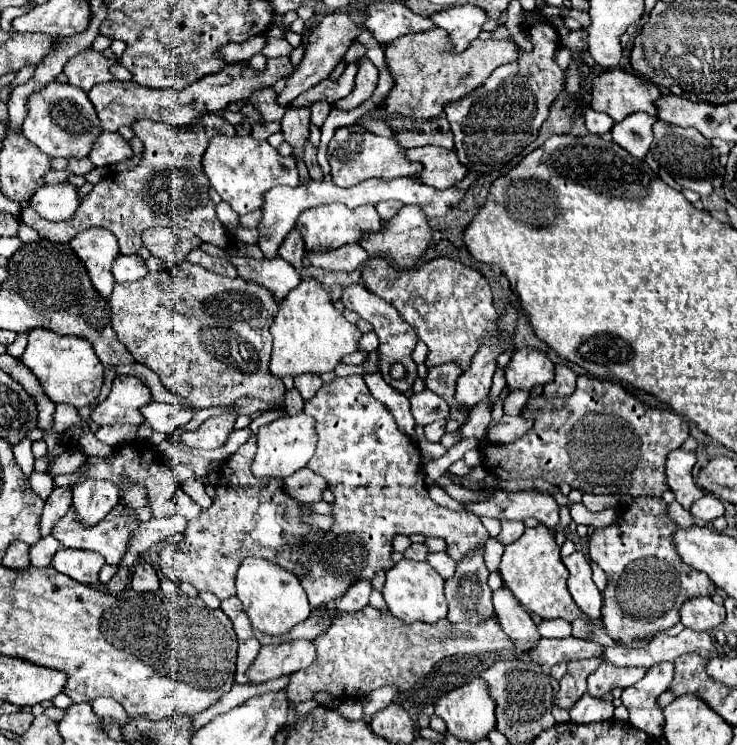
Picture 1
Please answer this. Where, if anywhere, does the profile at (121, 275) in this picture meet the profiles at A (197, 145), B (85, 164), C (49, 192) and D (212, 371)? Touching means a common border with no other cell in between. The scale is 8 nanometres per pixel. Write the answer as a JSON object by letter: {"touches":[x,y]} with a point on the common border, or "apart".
{"A":{"touches":[128,254]},"B":"apart","C":"apart","D":{"touches":[133,281]}}

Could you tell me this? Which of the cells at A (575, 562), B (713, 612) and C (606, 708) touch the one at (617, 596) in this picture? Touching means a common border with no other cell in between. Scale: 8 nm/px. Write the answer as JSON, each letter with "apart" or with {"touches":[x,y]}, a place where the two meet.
{"A":{"touches":[601,606]},"B":{"touches":[688,600]},"C":"apart"}

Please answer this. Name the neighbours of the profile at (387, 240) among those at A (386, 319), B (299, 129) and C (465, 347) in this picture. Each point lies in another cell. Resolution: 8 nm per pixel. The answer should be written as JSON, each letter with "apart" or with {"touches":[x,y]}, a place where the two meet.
{"A":"apart","B":"apart","C":{"touches":[391,263]}}

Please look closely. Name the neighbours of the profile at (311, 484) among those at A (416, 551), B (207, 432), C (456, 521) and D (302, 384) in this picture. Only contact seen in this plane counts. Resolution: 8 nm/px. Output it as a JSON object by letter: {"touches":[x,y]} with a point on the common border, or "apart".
{"A":"apart","B":"apart","C":{"touches":[320,475]},"D":"apart"}

